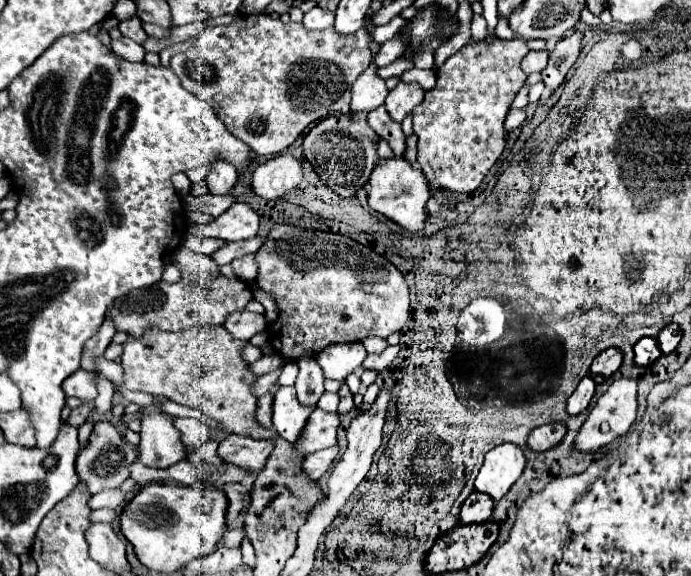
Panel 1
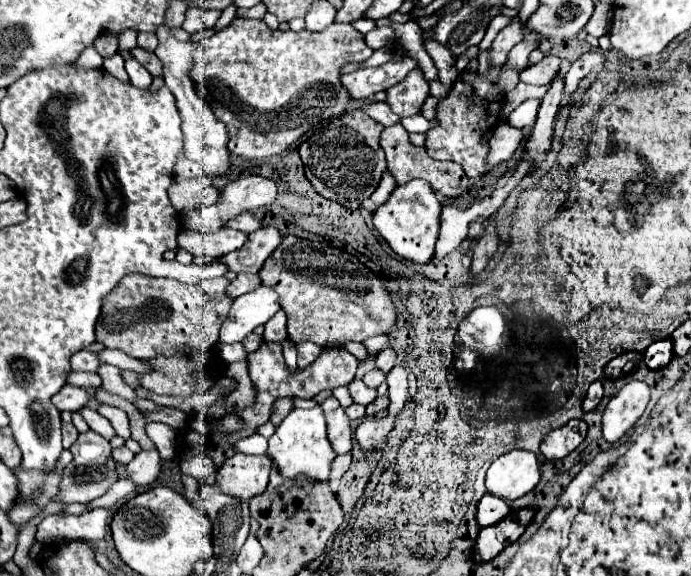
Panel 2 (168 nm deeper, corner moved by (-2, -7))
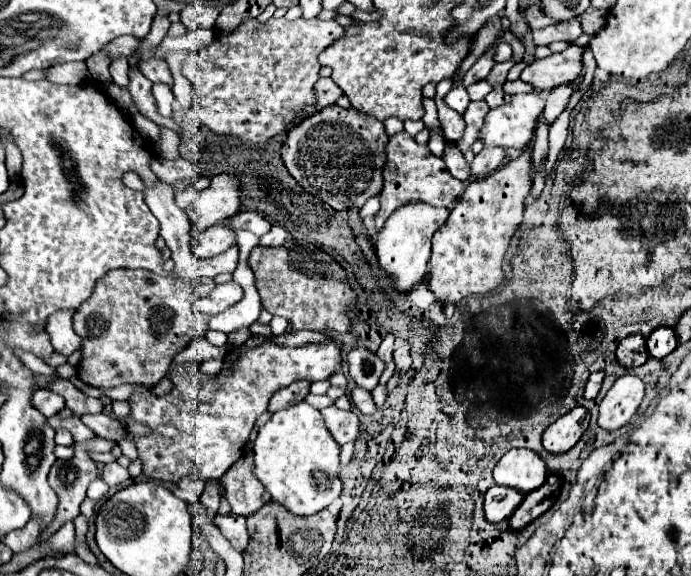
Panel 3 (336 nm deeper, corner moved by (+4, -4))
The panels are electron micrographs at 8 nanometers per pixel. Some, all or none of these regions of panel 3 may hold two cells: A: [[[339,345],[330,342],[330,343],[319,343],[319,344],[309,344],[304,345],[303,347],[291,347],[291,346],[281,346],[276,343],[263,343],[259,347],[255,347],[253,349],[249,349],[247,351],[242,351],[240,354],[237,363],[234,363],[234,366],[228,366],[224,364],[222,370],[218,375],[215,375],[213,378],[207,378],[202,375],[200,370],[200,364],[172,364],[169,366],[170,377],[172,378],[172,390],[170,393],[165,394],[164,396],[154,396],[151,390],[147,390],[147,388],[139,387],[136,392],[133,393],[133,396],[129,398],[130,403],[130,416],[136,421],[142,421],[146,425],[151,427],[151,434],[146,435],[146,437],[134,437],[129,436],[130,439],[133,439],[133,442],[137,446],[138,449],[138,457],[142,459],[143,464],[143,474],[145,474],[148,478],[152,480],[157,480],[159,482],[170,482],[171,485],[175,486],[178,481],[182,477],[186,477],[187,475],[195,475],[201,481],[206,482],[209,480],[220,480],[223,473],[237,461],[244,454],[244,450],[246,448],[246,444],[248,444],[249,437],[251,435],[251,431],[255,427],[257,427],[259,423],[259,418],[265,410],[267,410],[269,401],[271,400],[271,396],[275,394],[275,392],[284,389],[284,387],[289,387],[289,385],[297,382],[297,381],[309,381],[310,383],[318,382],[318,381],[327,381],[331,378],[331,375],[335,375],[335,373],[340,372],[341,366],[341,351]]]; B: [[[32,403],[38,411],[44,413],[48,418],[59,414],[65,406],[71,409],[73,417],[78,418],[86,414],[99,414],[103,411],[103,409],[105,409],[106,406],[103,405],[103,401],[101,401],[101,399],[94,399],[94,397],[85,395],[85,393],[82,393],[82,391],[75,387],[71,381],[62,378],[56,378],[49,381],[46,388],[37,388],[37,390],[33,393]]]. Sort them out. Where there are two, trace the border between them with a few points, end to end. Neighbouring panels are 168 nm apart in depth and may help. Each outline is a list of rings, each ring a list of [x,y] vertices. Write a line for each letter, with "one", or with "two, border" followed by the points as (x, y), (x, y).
A: one
B: two, border (47, 388), (54, 390), (64, 400), (66, 405)

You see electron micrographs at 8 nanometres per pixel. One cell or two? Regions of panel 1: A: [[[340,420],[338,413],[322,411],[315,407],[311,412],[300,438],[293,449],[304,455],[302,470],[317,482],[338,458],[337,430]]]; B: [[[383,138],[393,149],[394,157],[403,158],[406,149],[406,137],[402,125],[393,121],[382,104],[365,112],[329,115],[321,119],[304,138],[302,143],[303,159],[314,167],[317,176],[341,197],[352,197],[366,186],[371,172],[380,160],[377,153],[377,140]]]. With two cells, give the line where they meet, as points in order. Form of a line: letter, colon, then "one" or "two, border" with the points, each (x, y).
A: two, border (335, 446), (328, 446), (314, 452), (309, 452), (304, 456)
B: two, border (368, 112), (366, 115), (367, 122), (378, 137)

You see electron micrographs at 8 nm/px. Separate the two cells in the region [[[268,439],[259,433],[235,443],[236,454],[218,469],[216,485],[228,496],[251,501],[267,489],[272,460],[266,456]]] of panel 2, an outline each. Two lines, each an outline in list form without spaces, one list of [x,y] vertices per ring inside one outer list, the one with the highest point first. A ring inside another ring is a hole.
[[[259,433],[252,434],[243,440],[235,443],[236,451],[247,455],[266,455],[268,447],[268,439]]]
[[[236,451],[233,457],[227,459],[226,462],[218,469],[216,474],[216,485],[219,491],[228,496],[251,501],[258,494],[263,494],[267,489],[270,480],[270,472],[272,469],[272,460],[266,455],[247,455]]]

